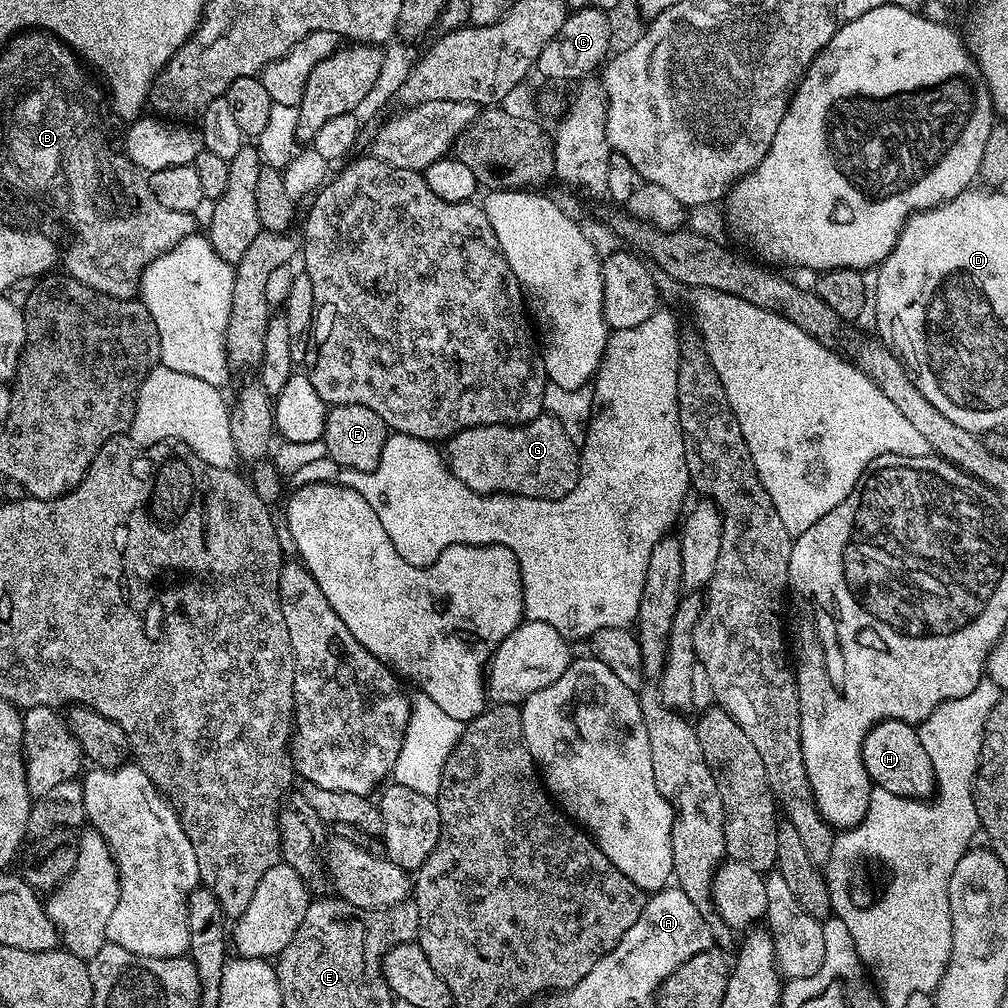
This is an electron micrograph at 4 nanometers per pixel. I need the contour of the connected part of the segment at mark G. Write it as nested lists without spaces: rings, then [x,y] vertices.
[[[541,414],[525,424],[467,428],[457,432],[451,444],[456,477],[482,496],[511,494],[560,500],[574,490],[580,477],[581,449],[566,434],[560,419],[551,414]]]

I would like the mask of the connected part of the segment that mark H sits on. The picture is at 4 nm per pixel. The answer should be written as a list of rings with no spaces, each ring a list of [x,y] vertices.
[[[883,720],[874,725],[866,734],[862,746],[862,758],[866,766],[866,774],[873,785],[882,790],[890,790],[890,794],[905,796],[911,800],[928,800],[936,791],[936,775],[930,762],[930,754],[922,747],[919,731],[913,725],[901,720]]]

